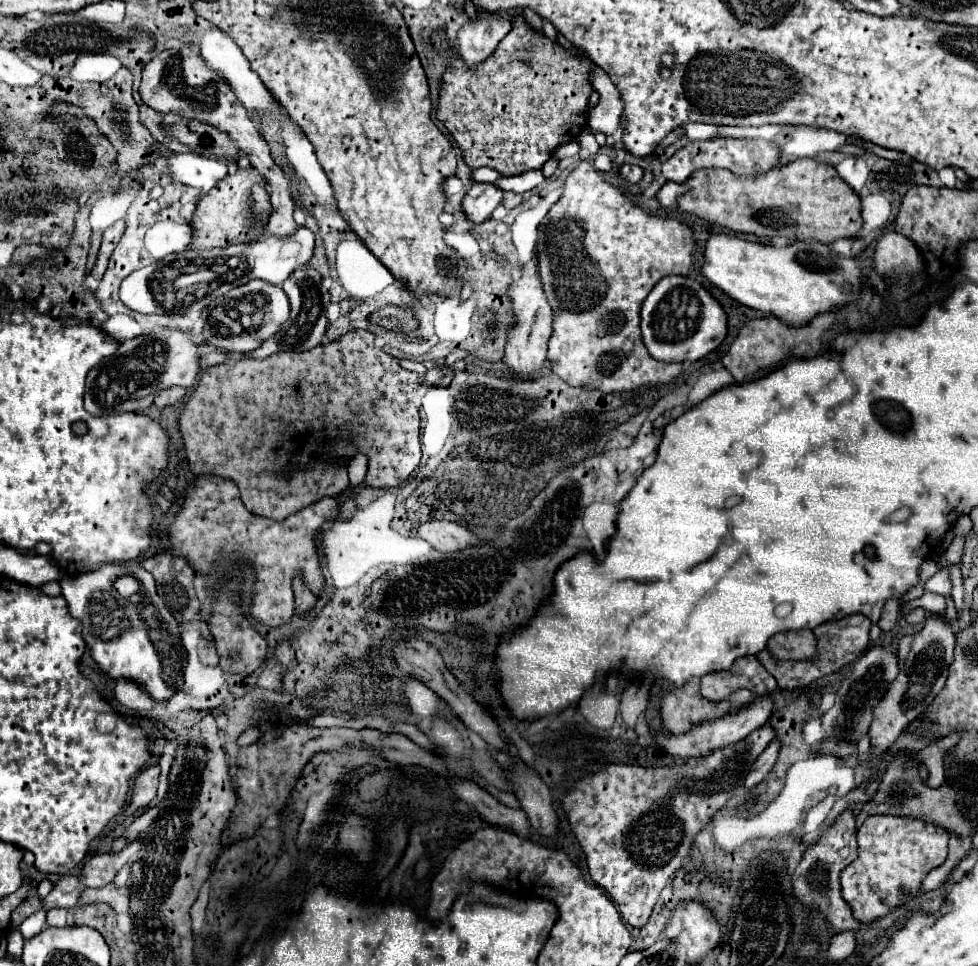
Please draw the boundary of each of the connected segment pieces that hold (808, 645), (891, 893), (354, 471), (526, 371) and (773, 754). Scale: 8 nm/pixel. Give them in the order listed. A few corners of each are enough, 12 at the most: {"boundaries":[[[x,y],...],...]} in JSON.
{"boundaries":[[[810,629],[772,637],[778,659],[810,659],[816,637]],[[872,815],[842,897],[872,923],[946,861],[942,827]],[[358,453],[350,459],[350,487],[364,483],[368,459]],[[538,255],[510,285],[504,361],[520,377],[544,367],[552,309]],[[774,741],[752,765],[746,789],[754,787],[770,773],[778,759],[780,741]]]}

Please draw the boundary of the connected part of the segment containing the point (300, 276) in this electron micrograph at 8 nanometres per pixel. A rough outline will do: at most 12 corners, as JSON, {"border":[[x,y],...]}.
{"border":[[312,267],[284,283],[290,317],[250,355],[308,351],[322,343],[330,303]]}

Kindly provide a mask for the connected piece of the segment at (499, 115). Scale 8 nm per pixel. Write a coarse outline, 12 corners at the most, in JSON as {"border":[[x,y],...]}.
{"border":[[524,15],[446,59],[438,121],[470,169],[522,175],[588,123],[594,63]]}

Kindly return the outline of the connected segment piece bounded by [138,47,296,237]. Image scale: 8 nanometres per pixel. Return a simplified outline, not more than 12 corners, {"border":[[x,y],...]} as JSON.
{"border":[[186,49],[142,69],[140,99],[158,113],[228,133],[268,179],[262,235],[290,237],[290,181],[248,109]]}

